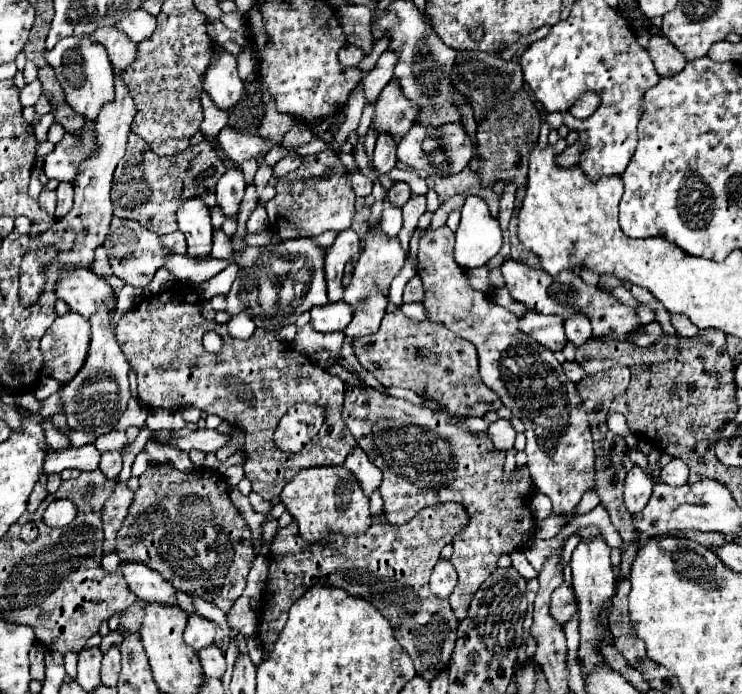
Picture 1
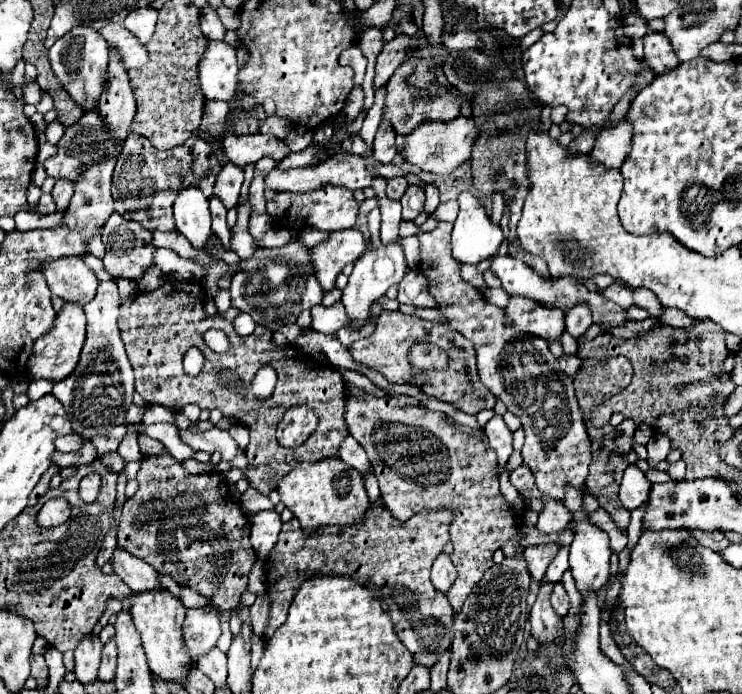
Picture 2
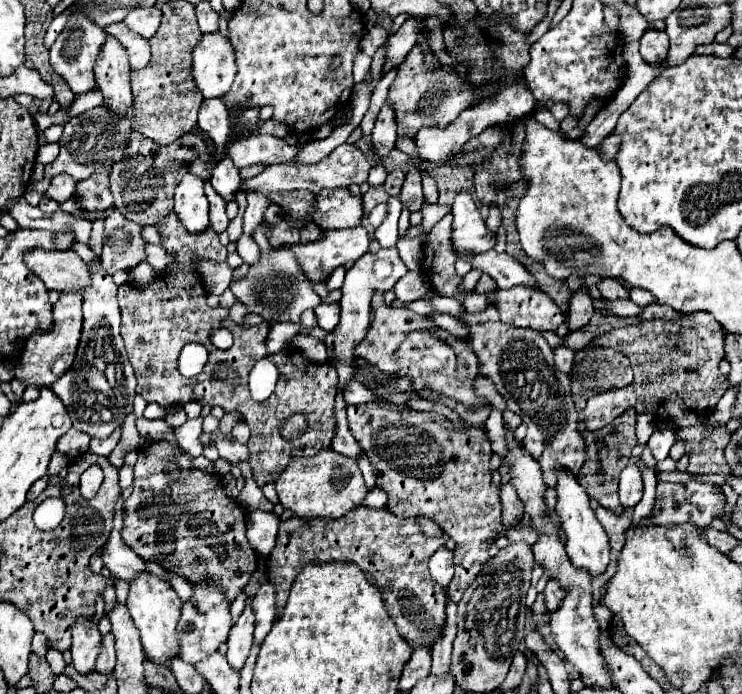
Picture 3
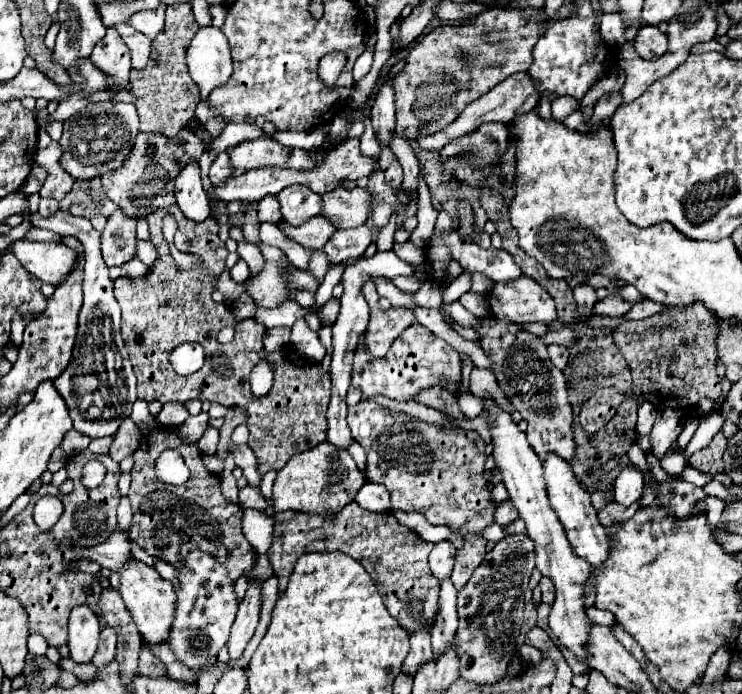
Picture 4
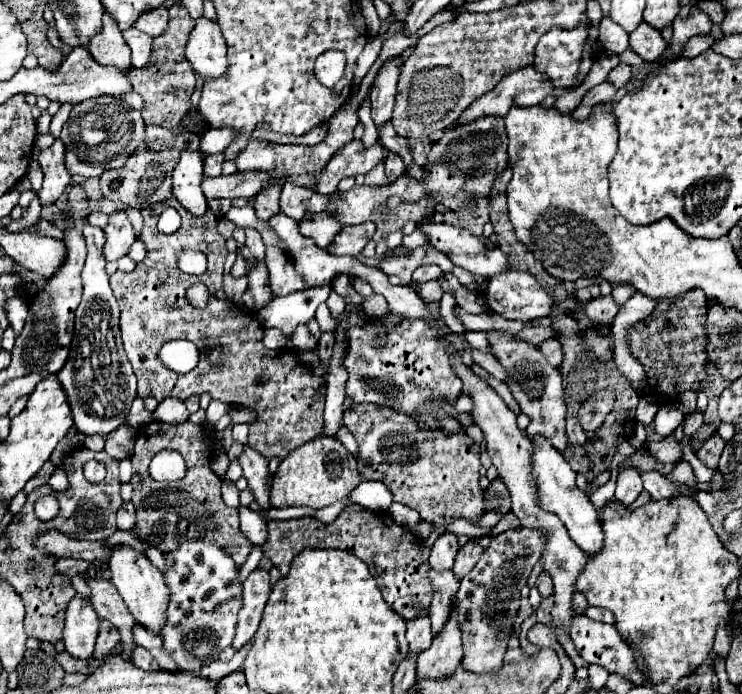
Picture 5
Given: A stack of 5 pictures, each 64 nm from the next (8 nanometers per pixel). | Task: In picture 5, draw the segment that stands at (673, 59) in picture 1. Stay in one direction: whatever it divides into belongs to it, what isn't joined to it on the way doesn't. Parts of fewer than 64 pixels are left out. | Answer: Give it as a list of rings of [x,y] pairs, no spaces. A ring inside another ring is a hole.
[[[640,22],[638,28],[634,32],[630,32],[630,48],[644,60],[652,62],[656,60],[664,48],[666,48],[666,42],[662,40],[660,32],[656,32],[650,24],[644,24]]]

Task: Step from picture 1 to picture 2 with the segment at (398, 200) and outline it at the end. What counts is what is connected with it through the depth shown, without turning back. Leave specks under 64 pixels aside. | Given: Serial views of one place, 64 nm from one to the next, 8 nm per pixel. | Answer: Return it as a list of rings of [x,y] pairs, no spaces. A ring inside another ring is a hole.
[[[398,176],[398,178],[388,178],[388,186],[386,186],[386,196],[392,198],[392,200],[400,200],[404,190],[408,186],[408,180],[404,176]]]

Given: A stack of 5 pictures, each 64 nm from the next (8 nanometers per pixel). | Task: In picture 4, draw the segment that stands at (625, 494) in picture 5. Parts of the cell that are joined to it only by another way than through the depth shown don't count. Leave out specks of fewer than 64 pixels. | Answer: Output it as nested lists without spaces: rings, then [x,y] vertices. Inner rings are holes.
[[[636,468],[622,470],[614,480],[614,500],[622,506],[630,506],[632,502],[640,500],[642,492],[644,492],[644,478]]]

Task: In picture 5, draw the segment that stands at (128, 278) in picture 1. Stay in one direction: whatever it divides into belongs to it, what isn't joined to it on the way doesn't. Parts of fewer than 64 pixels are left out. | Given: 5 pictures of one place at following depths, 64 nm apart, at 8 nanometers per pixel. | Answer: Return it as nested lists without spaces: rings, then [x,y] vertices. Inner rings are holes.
[[[126,212],[110,214],[110,220],[104,228],[104,236],[106,236],[106,244],[104,244],[106,260],[114,262],[128,252],[130,244],[136,240],[136,232],[130,220],[126,218]]]

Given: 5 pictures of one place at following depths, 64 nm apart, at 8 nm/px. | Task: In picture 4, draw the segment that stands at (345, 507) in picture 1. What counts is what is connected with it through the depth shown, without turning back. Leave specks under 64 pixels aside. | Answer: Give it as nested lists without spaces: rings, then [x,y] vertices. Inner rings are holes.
[[[330,442],[316,444],[314,448],[294,454],[282,470],[278,470],[274,490],[272,490],[272,506],[274,510],[298,510],[310,514],[338,512],[344,504],[352,502],[356,492],[366,482],[364,474],[352,460],[352,456],[344,448],[336,448]]]

